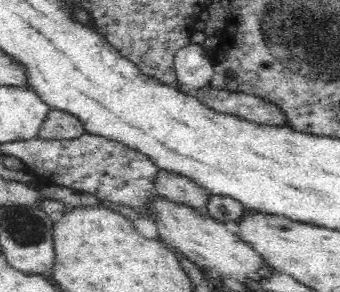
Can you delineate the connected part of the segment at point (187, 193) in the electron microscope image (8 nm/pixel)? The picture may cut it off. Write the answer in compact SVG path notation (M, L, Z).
M164 169L156 173L154 186L157 195L189 207L205 208L211 197L207 190L203 190L192 179Z

